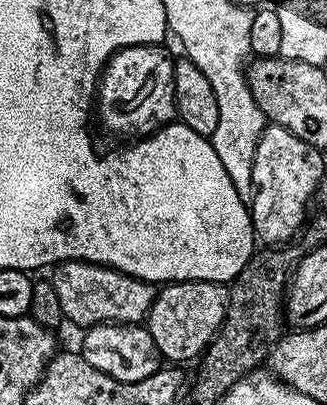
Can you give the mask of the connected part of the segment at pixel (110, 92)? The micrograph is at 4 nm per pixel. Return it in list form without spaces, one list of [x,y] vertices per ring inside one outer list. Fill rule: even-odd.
[[[158,46],[122,48],[102,69],[96,89],[96,116],[110,132],[119,132],[126,138],[152,136],[159,128],[175,119],[174,111],[174,60],[162,53]]]

